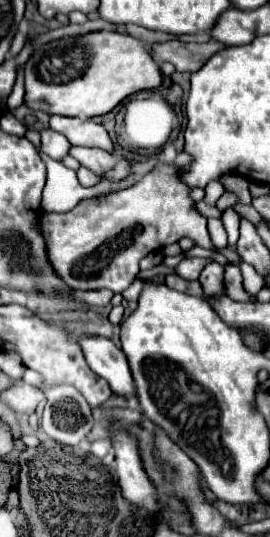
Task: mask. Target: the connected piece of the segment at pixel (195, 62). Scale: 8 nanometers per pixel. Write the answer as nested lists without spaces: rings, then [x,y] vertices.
[[[167,40],[167,42],[153,44],[151,54],[153,54],[153,60],[159,64],[171,62],[177,68],[177,72],[195,72],[205,64],[209,56],[213,56],[221,48],[225,46],[217,46],[217,42],[195,44],[195,42]]]

